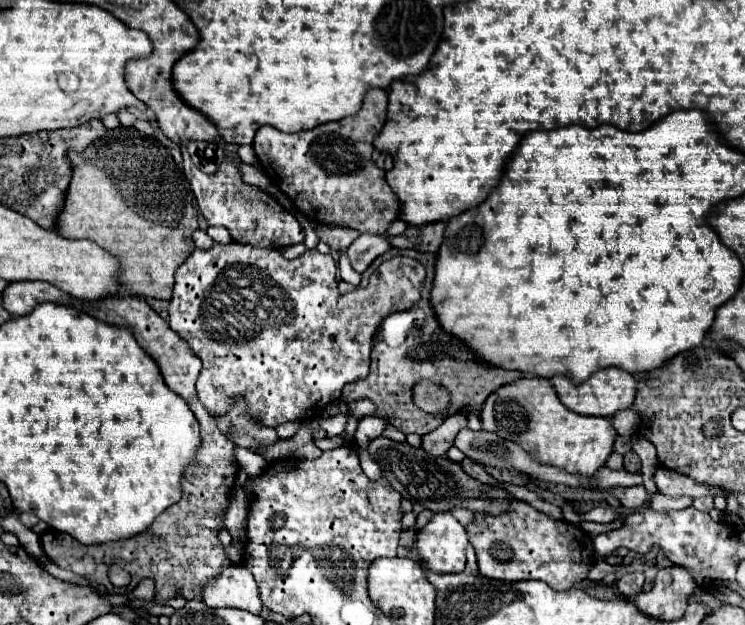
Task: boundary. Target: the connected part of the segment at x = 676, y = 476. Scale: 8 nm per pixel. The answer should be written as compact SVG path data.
M658 467L654 473L654 483L658 487L660 493L664 495L690 495L690 497L702 497L711 495L724 495L728 497L728 491L718 489L716 485L702 485L698 481L690 481L690 477L678 473L678 471L670 471L664 467Z

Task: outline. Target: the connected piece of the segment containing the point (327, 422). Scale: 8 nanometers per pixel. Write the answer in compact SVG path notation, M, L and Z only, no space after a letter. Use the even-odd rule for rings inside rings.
M322 415L320 417L320 427L326 431L326 437L336 437L344 431L346 427L346 417L344 415Z

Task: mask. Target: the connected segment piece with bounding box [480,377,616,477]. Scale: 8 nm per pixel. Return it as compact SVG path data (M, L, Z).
M520 377L518 381L498 387L486 399L480 419L486 431L498 433L498 437L522 445L522 449L538 459L538 463L554 465L570 473L584 473L588 477L606 463L616 439L610 419L572 413L562 407L548 381L538 377Z

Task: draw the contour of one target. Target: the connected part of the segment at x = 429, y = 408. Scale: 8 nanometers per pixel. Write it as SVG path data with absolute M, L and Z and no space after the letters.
M418 381L412 389L412 397L420 411L426 411L430 415L444 415L444 409L448 409L450 393L434 381Z

